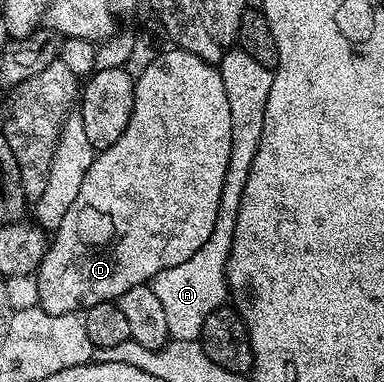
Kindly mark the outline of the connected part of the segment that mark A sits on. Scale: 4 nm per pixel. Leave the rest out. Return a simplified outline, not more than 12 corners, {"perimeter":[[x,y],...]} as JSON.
{"perimeter":[[238,49],[217,64],[229,167],[209,241],[151,280],[171,339],[198,340],[228,302],[227,258],[265,129],[272,68]]}

